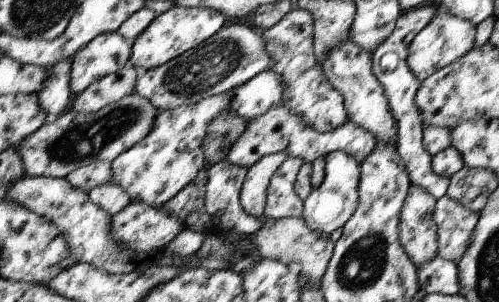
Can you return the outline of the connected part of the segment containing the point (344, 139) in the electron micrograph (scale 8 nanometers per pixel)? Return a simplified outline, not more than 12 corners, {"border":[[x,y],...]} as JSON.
{"border":[[274,106],[247,120],[226,161],[252,167],[286,152],[312,163],[342,150],[361,164],[377,146],[350,121],[329,132]]}

